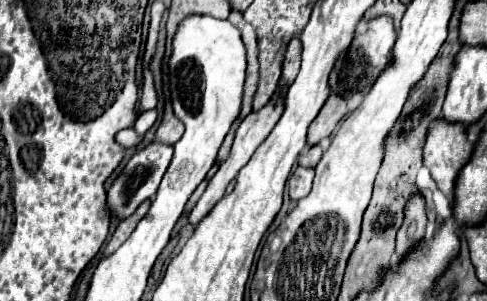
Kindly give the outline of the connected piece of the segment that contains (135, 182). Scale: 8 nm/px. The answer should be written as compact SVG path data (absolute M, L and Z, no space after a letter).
M153 142L149 144L147 148L139 150L129 162L127 166L123 168L123 172L119 174L119 178L115 180L115 184L111 186L109 194L107 194L107 204L111 210L115 210L117 218L119 220L125 220L129 218L137 206L147 200L147 198L153 198L157 188L159 188L159 182L171 162L171 156L173 156L173 146L167 146L167 144L161 144L161 142Z

